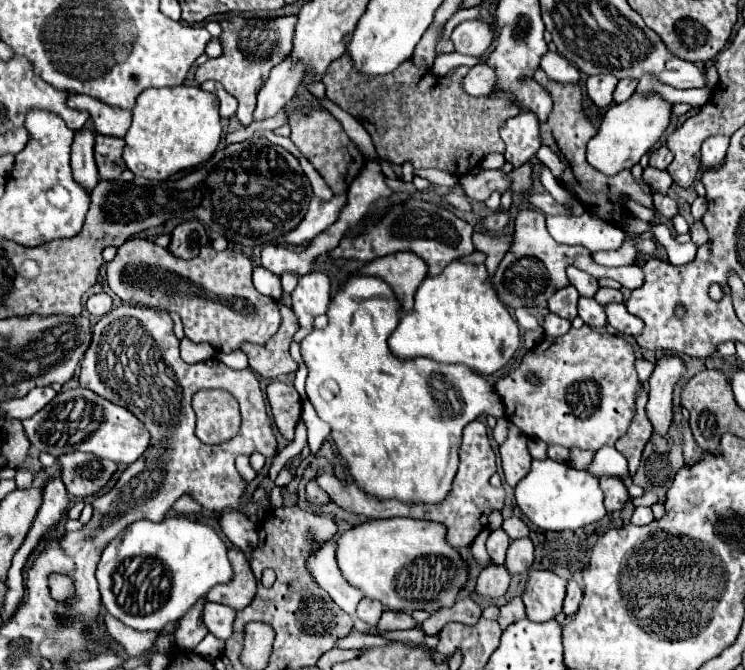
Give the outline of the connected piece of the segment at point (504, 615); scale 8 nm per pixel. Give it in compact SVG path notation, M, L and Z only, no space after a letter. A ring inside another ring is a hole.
M514 597L508 605L500 607L498 623L500 623L502 631L504 631L504 627L508 627L508 625L512 625L512 623L524 619L524 617L526 617L526 611L524 611L524 603L522 603L522 599L520 599L520 597Z

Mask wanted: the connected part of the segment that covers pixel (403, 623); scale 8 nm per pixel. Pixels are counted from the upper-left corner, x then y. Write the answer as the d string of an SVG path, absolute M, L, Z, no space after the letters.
M384 611L378 625L374 627L374 633L382 631L400 631L400 629L412 629L416 627L416 621L408 613L400 611Z

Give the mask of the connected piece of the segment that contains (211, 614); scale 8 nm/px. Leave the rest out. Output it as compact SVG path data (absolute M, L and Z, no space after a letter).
M206 603L204 607L204 623L208 631L218 639L228 639L232 635L234 617L236 617L236 611L226 605Z

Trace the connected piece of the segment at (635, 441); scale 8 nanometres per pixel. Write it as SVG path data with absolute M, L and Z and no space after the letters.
M640 389L640 395L636 397L636 415L630 423L630 429L616 441L616 449L626 457L628 461L628 471L630 471L630 477L636 473L638 465L640 465L640 457L642 457L642 451L646 447L646 443L650 439L653 428L646 417L646 401L648 401L648 395L646 395L646 389Z

